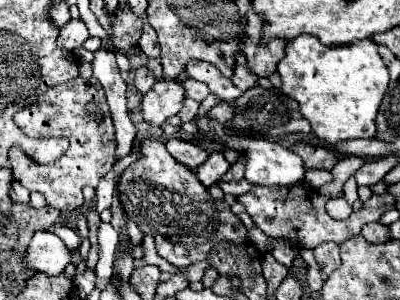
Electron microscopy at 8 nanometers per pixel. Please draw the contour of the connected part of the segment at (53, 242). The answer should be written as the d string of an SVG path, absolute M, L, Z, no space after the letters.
M37 231L31 239L25 263L41 273L57 275L71 263L71 253L55 233Z

